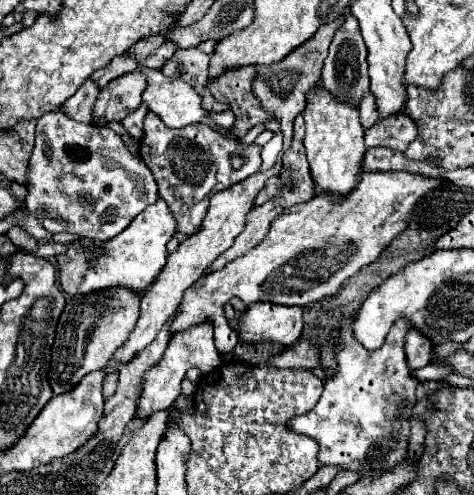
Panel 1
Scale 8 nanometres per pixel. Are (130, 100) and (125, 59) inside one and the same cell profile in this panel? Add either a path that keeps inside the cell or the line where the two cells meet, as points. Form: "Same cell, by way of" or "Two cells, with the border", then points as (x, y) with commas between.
Two cells, with the border (101, 89), (104, 89), (112, 80), (118, 78), (118, 76), (123, 76), (124, 74), (128, 74), (128, 72), (134, 71), (135, 69), (139, 69)

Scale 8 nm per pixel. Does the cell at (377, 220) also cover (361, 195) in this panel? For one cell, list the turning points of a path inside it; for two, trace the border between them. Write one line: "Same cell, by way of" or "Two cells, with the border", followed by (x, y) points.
Same cell, by way of (374, 221), (365, 202)

